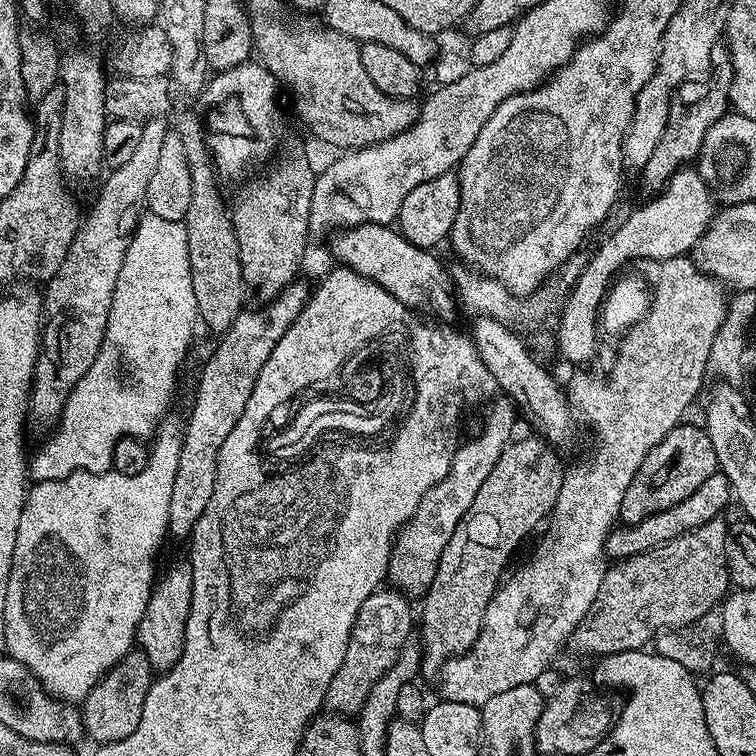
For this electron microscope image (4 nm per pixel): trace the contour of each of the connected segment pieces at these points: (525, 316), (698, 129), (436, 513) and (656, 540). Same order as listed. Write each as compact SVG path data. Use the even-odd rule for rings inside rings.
M583 251L575 252L569 260L562 265L558 274L551 277L550 282L545 283L540 291L533 292L531 296L525 296L523 299L514 296L512 292L506 290L504 286L496 280L491 280L488 276L482 276L479 272L467 267L452 268L450 280L454 285L455 295L459 303L464 304L476 316L489 316L495 320L500 320L507 328L521 330L528 328L531 324L540 324L544 320L544 315L555 309L558 302L563 301L576 285L577 278L582 274L582 270L588 264L588 256Z
M723 43L716 44L714 50L710 50L710 62L712 63L710 69L712 81L709 82L704 96L690 101L689 104L680 100L681 98L674 98L670 102L666 130L662 130L662 138L658 138L658 146L654 146L654 154L650 154L650 162L646 162L646 166L642 169L644 188L648 194L662 191L675 172L685 167L686 162L695 161L700 154L702 138L706 138L706 130L714 126L714 122L718 122L718 118L722 118L725 112L729 111L728 95L734 78L734 70L732 69L732 56Z
M490 434L485 437L482 444L476 438L470 438L470 440L465 439L456 449L446 478L442 478L442 482L438 482L424 495L418 510L396 533L396 538L392 542L392 557L388 563L387 575L390 584L392 580L393 589L412 598L424 596L431 582L434 581L434 574L438 571L442 550L453 537L458 522L462 521L462 516L470 508L478 488L486 478L489 478L495 463L513 440L514 436Z
M718 470L713 476L706 478L706 482L702 482L702 486L698 486L698 490L694 490L694 494L690 494L690 498L678 502L678 506L670 506L638 524L613 528L612 533L606 538L604 547L607 559L619 562L628 560L631 556L648 552L652 548L661 548L663 544L670 543L674 538L694 530L698 526L706 526L706 522L717 519L721 515L720 511L728 503L732 504L733 500L731 484Z

